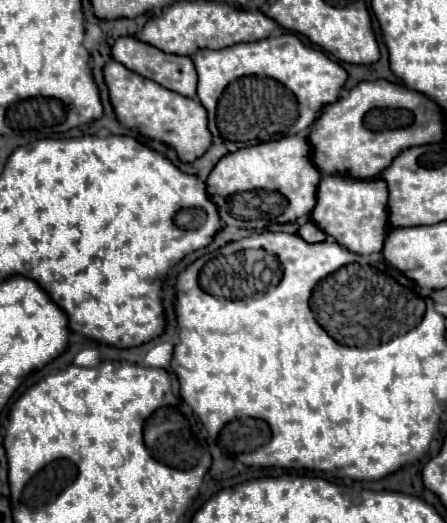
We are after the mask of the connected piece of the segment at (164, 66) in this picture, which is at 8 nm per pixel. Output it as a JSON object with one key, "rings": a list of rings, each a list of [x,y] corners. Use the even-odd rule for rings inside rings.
{"rings":[[[127,35],[127,37],[119,37],[113,45],[113,59],[123,63],[127,69],[147,77],[147,79],[153,79],[157,81],[159,85],[171,89],[171,91],[177,91],[185,97],[195,97],[195,89],[197,89],[197,73],[195,73],[195,65],[191,61],[191,57],[185,57],[185,55],[173,55],[173,53],[163,53],[161,49],[149,45],[149,43],[143,43],[139,41],[137,37],[133,35]]]}

